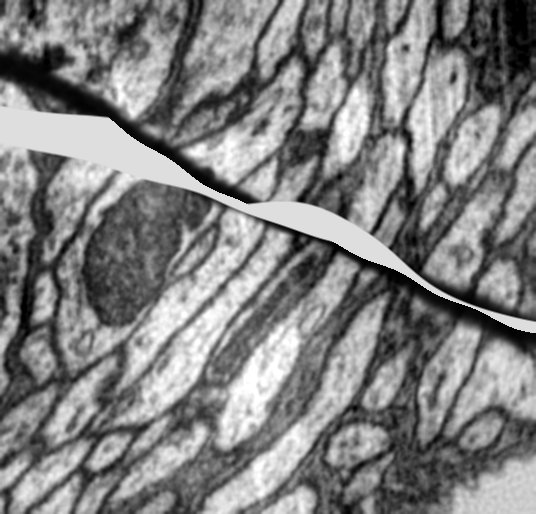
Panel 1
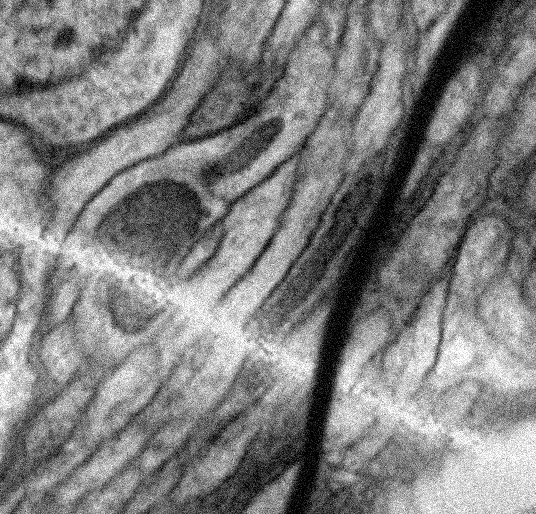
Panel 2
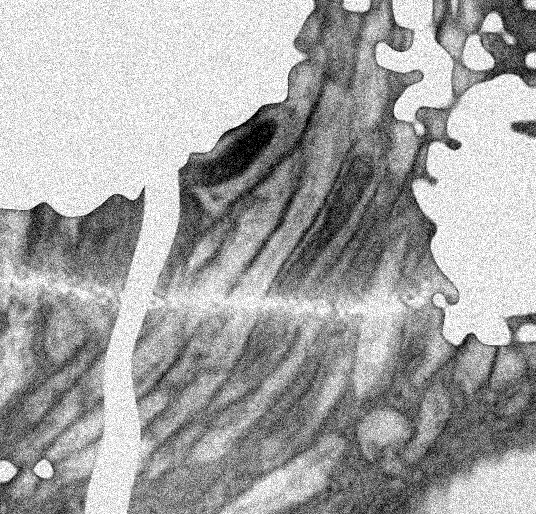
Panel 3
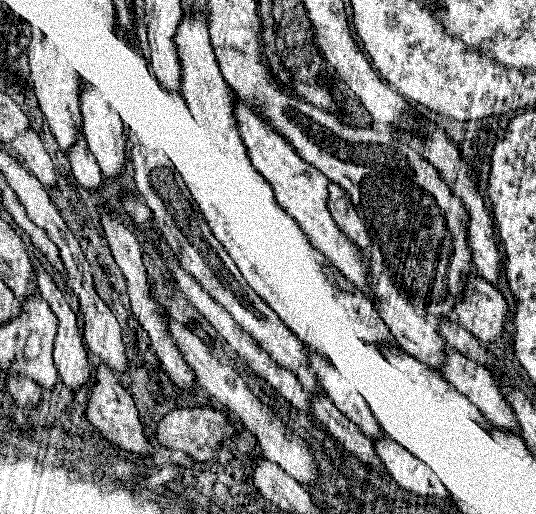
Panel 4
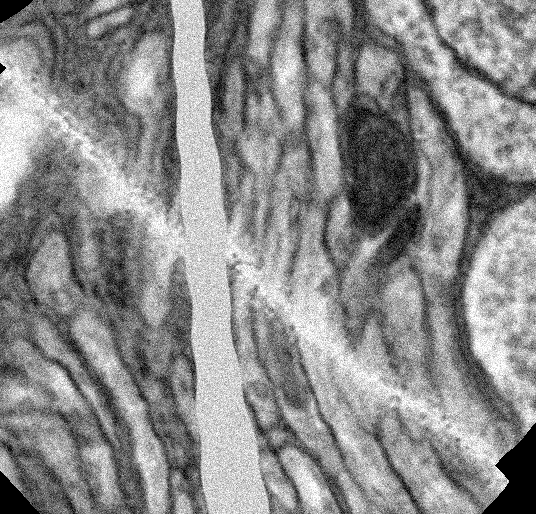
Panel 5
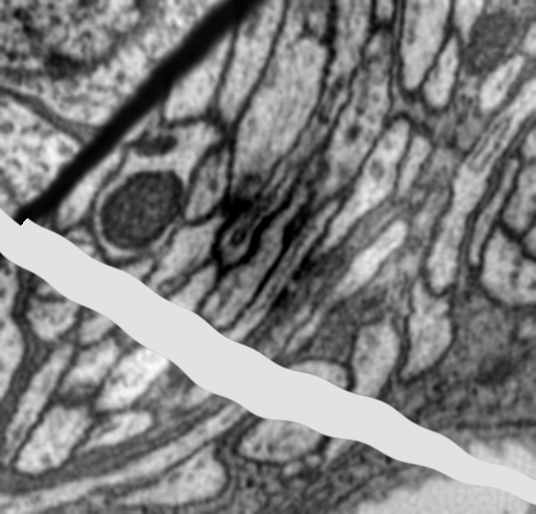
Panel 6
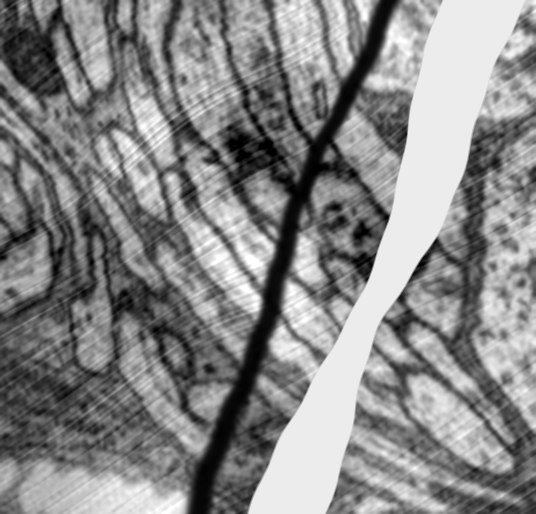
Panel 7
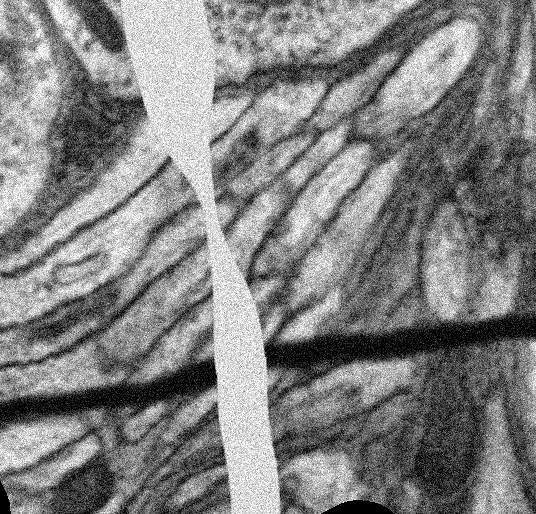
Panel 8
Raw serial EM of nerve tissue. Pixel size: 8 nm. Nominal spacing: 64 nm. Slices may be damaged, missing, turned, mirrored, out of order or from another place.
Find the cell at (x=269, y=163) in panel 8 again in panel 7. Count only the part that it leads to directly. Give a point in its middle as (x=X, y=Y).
(x=345, y=277)

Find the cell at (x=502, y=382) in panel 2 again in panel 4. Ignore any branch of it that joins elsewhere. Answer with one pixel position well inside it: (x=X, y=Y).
(x=27, y=345)

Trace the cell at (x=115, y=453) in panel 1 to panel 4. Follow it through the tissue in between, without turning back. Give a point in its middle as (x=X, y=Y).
(x=340, y=385)

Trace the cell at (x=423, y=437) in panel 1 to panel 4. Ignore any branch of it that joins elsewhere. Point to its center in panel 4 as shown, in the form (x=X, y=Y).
(x=70, y=358)

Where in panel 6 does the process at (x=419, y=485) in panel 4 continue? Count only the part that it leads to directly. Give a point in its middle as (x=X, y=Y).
(x=127, y=426)

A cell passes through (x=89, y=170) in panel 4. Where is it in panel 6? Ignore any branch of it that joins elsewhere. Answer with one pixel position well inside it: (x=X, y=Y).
(x=438, y=92)

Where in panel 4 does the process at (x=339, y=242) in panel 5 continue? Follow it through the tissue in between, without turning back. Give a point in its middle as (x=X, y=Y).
(x=340, y=208)

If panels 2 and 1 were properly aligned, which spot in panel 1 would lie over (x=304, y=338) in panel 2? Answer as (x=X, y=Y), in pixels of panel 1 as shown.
(x=290, y=328)

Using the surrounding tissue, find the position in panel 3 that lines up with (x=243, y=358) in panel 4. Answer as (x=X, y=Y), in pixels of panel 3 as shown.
(x=312, y=347)

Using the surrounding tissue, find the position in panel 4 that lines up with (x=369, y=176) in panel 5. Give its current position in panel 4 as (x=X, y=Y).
(x=394, y=233)

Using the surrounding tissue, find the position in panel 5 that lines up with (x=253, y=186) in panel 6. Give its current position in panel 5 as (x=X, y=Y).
(x=304, y=273)

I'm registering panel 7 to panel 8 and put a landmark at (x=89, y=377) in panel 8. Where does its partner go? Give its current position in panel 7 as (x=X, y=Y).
(x=197, y=82)

